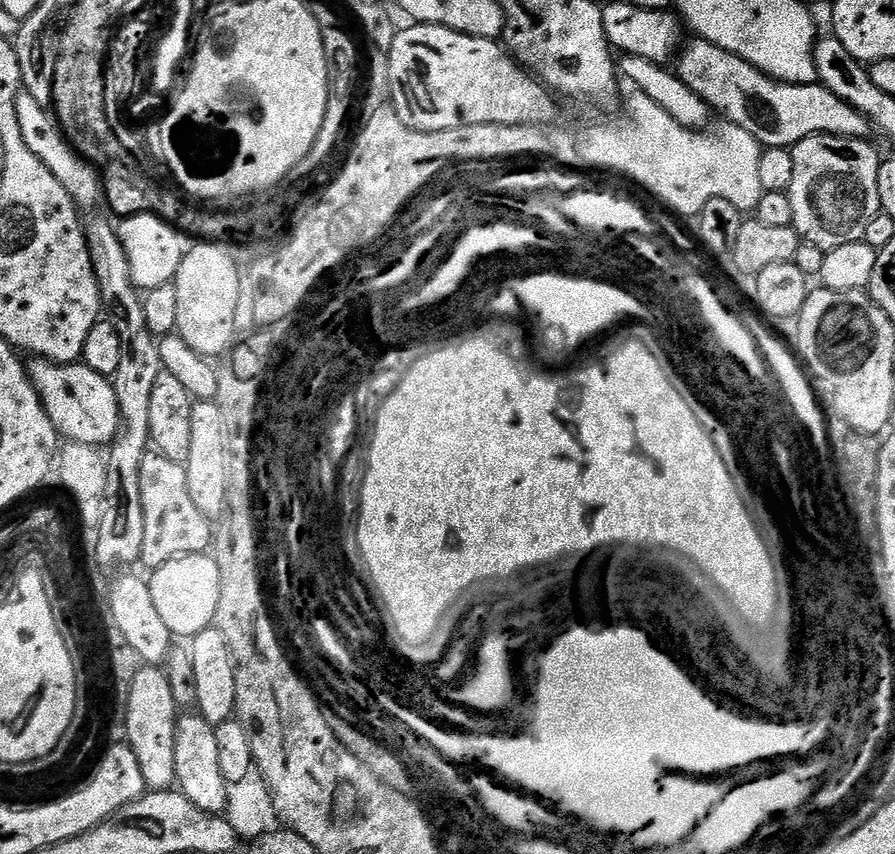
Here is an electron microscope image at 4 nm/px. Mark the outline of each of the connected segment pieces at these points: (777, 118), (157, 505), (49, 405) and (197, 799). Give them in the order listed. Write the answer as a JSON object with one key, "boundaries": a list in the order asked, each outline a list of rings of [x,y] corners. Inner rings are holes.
{"boundaries":[[[[699,38],[693,39],[688,49],[685,47],[679,53],[680,68],[678,75],[682,82],[708,103],[713,113],[721,112],[729,125],[746,130],[764,148],[791,149],[807,136],[823,134],[825,136],[851,136],[853,138],[867,137],[870,132],[868,119],[857,108],[842,102],[829,88],[817,82],[815,84],[782,84],[764,75],[750,62],[714,46],[710,42]]],[[[147,454],[142,458],[140,484],[145,516],[141,557],[148,570],[161,568],[176,556],[209,551],[214,524],[199,512],[190,498],[185,465],[170,462],[170,458]]],[[[37,359],[33,364],[36,365],[30,368],[32,384],[40,395],[50,422],[54,422],[57,433],[73,444],[111,445],[120,431],[119,406],[115,400],[113,381],[90,370],[82,362],[53,364]]],[[[199,714],[181,715],[176,721],[174,734],[174,770],[178,791],[183,794],[198,810],[203,812],[223,813],[228,807],[228,785],[218,770],[218,734],[215,727]]]]}

